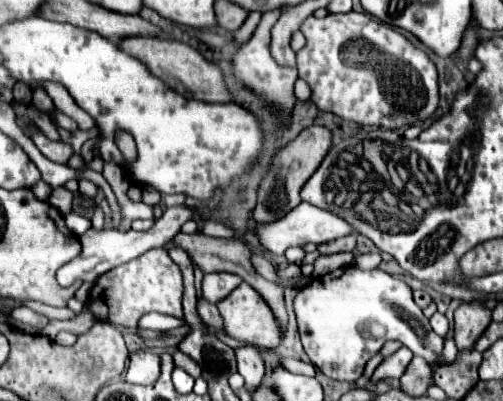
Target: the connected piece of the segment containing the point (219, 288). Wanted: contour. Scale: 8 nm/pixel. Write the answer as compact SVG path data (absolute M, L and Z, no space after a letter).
M207 273L203 279L203 297L211 303L221 301L229 291L241 283L239 275L233 273Z

